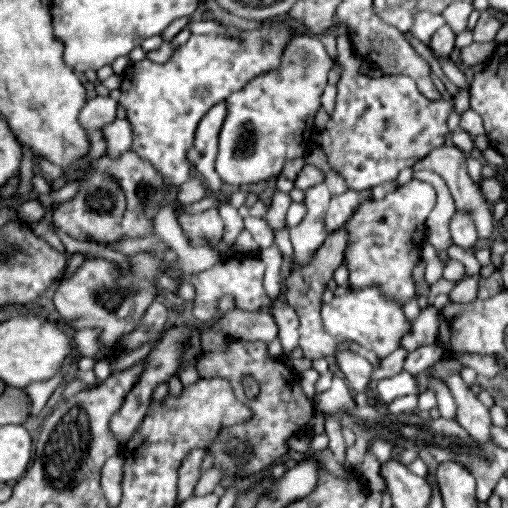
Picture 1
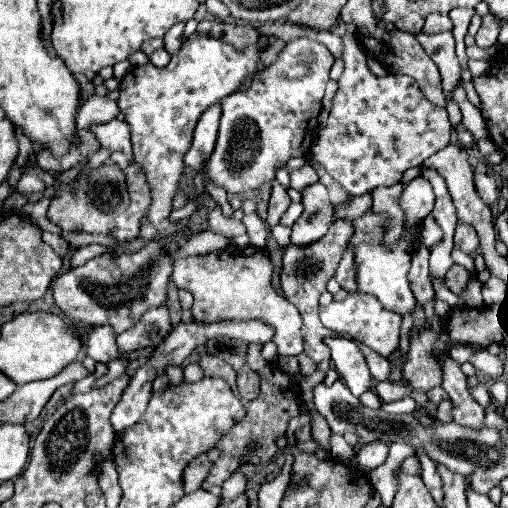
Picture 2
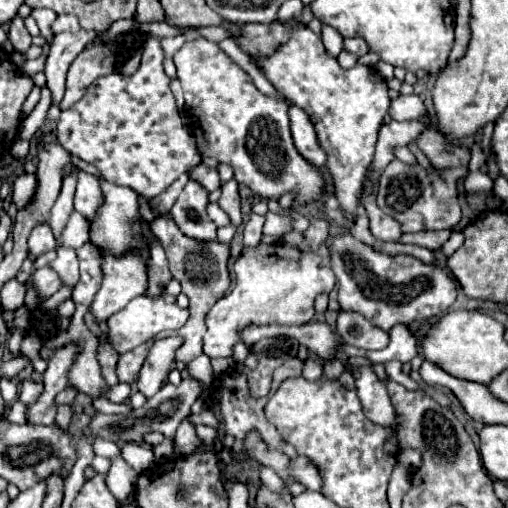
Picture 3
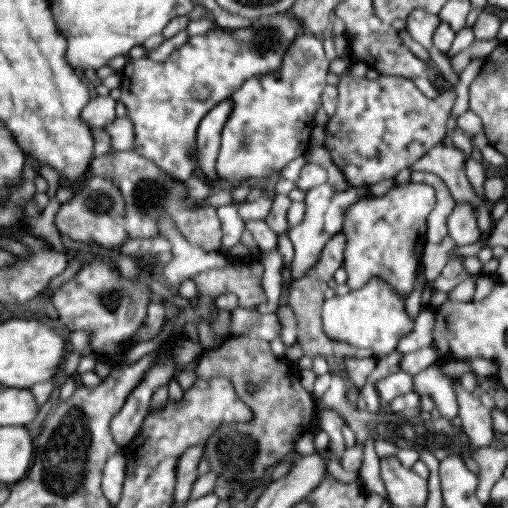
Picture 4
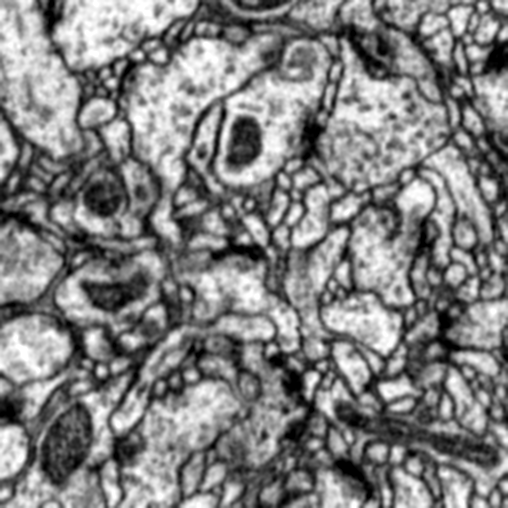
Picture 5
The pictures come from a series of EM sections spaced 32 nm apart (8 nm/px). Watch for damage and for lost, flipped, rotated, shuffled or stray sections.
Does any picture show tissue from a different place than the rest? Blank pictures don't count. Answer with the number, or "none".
none

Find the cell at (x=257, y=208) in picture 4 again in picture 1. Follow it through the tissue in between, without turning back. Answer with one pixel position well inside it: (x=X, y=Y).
(x=259, y=210)

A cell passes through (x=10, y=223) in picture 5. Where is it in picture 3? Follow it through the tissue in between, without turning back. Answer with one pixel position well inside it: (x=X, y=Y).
(x=500, y=263)

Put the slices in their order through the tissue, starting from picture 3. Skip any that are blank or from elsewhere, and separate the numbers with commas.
3, 2, 5, 1, 4

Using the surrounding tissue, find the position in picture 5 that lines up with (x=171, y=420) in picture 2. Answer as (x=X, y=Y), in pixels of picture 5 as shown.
(x=171, y=420)

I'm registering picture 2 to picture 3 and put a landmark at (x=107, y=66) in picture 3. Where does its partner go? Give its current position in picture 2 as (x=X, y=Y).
(x=400, y=66)

